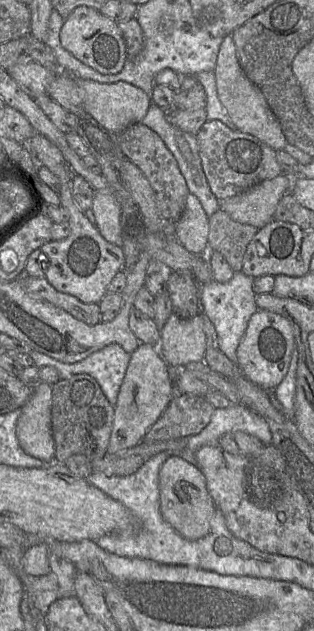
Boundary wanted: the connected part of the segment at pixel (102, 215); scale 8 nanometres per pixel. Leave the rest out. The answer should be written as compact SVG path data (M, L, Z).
M95 190L90 210L99 233L108 242L121 247L121 208L117 196L111 190Z

